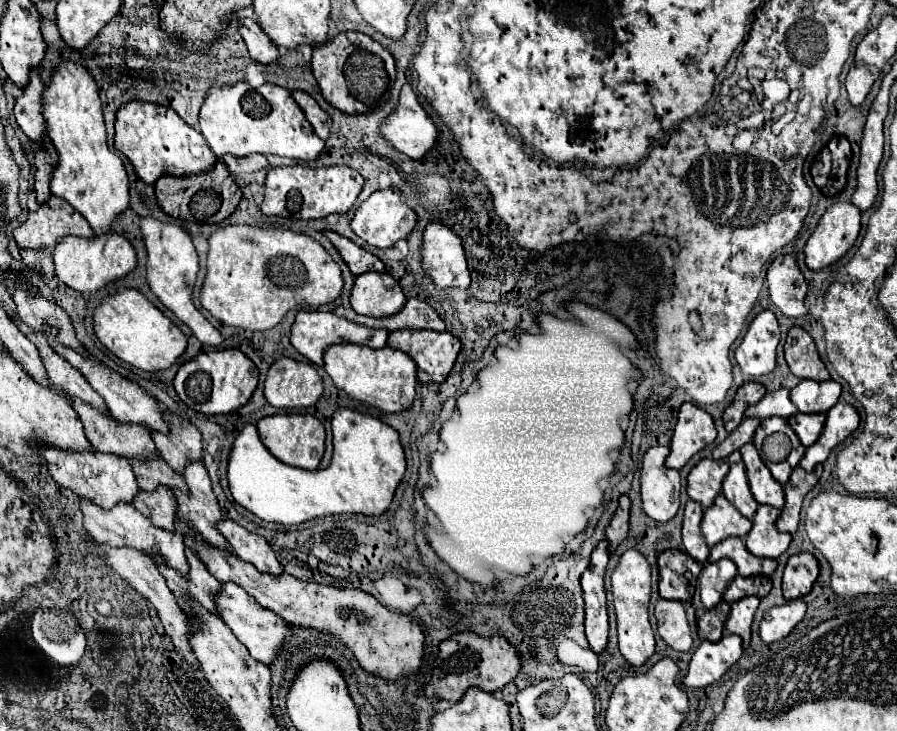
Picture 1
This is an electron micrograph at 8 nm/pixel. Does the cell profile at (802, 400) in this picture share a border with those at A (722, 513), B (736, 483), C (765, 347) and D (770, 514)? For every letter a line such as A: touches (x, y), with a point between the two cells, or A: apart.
A: apart
B: apart
C: apart
D: apart

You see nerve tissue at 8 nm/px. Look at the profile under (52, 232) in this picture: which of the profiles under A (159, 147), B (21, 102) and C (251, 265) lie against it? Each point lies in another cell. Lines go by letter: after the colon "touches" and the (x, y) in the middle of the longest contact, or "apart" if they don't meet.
A: apart
B: apart
C: apart

